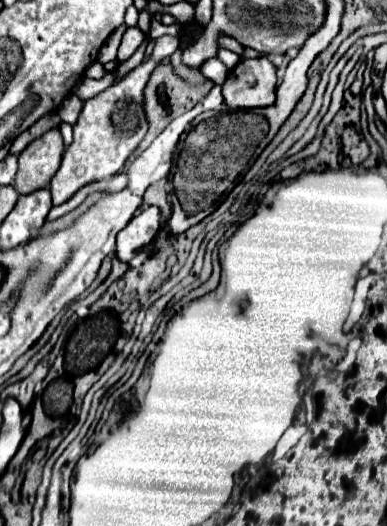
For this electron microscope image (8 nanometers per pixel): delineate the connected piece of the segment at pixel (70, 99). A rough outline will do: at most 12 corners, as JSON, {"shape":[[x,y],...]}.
{"shape":[[75,94],[61,102],[57,112],[63,122],[75,124],[81,102]]}

